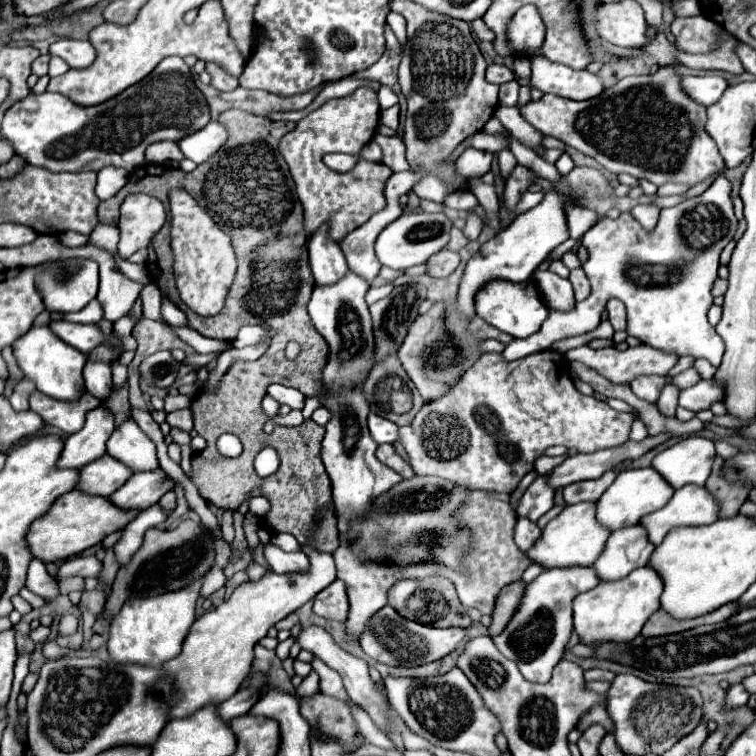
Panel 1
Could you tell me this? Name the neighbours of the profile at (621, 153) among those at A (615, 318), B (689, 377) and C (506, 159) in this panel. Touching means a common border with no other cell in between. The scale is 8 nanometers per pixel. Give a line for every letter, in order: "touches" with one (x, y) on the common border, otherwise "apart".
A: apart
B: apart
C: apart

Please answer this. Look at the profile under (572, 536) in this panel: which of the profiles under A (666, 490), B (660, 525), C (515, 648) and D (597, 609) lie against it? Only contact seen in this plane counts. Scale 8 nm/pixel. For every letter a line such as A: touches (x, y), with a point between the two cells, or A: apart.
A: touches (599, 520)
B: apart
C: touches (569, 566)
D: apart

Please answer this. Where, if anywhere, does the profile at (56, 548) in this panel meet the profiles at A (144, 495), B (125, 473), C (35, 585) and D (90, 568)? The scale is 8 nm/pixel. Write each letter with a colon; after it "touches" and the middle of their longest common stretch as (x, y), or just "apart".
A: touches (121, 507)
B: touches (92, 494)
C: touches (39, 559)
D: touches (69, 557)

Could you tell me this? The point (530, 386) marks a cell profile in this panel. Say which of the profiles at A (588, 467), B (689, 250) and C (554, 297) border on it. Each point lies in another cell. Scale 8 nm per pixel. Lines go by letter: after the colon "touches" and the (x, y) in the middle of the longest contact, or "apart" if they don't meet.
A: touches (603, 449)
B: touches (524, 356)
C: apart

